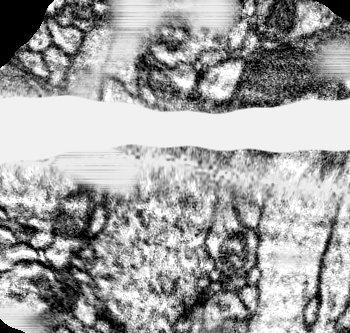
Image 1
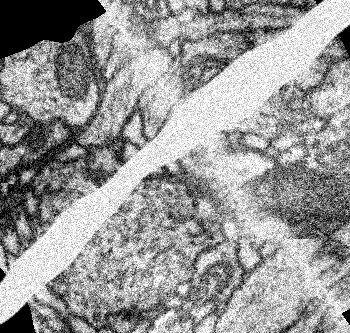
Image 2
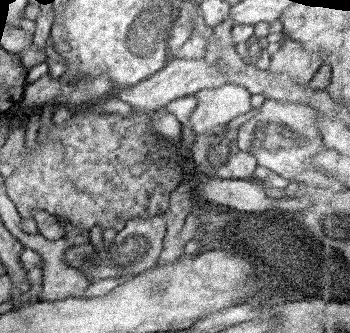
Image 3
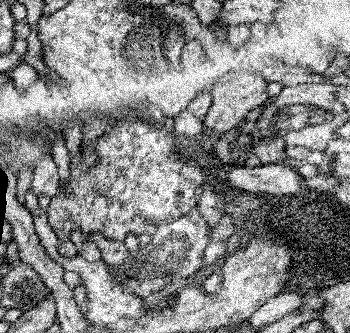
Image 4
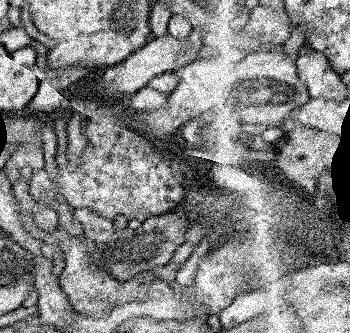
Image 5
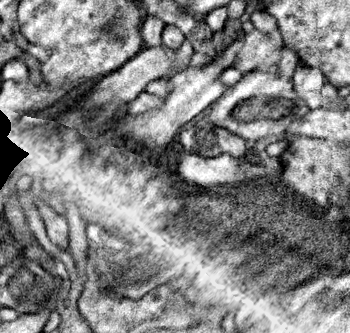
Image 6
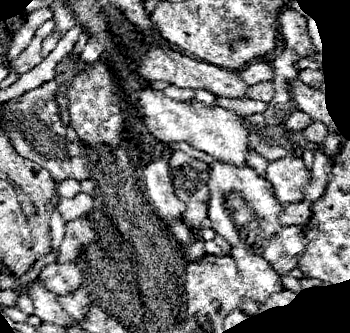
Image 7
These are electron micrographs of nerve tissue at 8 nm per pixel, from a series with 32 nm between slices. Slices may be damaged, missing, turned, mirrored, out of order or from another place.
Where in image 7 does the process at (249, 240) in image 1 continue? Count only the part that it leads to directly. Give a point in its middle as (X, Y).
(32, 122)

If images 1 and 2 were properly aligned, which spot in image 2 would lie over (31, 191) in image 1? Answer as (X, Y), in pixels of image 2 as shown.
(39, 88)

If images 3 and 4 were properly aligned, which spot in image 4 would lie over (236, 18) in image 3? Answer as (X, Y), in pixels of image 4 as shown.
(231, 16)

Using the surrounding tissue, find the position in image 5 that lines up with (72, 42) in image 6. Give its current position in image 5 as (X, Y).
(80, 31)

